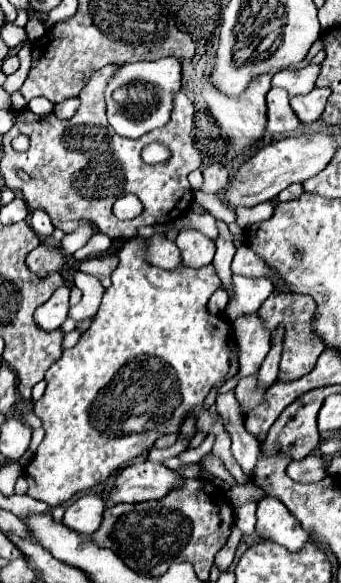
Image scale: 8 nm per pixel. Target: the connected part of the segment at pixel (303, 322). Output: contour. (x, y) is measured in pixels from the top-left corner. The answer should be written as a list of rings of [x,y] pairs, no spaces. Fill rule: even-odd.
[[[272,293],[272,297],[268,297],[268,301],[264,301],[264,305],[258,309],[258,317],[262,319],[264,327],[270,331],[276,329],[276,325],[284,325],[284,353],[280,357],[280,373],[278,373],[278,381],[280,383],[288,383],[292,379],[302,377],[304,373],[298,371],[310,371],[312,367],[298,367],[298,365],[314,365],[316,357],[320,357],[320,353],[324,351],[322,341],[318,341],[312,335],[312,317],[314,317],[314,301],[312,297],[304,294],[278,294]],[[294,355],[298,355],[298,359],[292,359]]]

